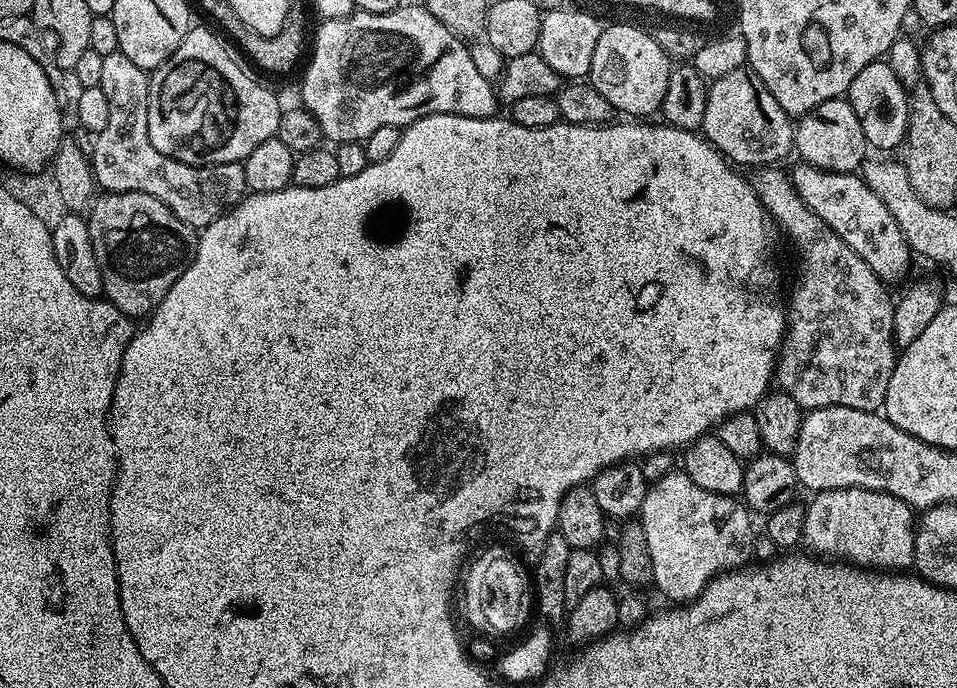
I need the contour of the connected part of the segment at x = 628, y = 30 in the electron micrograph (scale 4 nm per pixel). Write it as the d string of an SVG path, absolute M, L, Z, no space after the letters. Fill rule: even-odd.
M612 22L600 29L587 79L617 113L625 112L628 118L652 118L666 98L666 82L670 82L673 67L673 61L646 30Z

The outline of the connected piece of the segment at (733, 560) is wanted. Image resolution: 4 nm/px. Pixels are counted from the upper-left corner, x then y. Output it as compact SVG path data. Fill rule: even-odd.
M673 470L666 473L663 478L649 487L646 494L646 502L642 502L638 517L638 523L644 527L644 533L646 534L646 546L648 547L650 562L652 563L652 584L654 588L657 588L666 599L672 600L668 602L676 606L683 606L688 601L700 596L704 587L720 573L745 567L753 559L752 542L754 531L752 532L752 519L754 519L753 513L736 496L723 496L722 494L714 494L710 490L702 490L702 486L698 486L695 482L690 482L690 478L683 470Z

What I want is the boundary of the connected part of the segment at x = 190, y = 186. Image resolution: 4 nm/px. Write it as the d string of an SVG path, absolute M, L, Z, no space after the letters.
M120 51L106 54L102 58L99 88L102 94L106 94L110 119L106 122L106 130L95 133L96 145L90 148L90 159L97 185L104 192L150 194L182 218L182 222L197 230L202 230L244 199L248 183L244 177L243 163L183 164L154 150L148 129L150 76L145 68L130 62L130 58Z

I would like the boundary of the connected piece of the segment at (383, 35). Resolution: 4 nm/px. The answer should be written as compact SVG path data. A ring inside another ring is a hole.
M401 6L386 14L353 11L346 18L323 21L312 44L312 57L300 84L302 107L317 120L320 135L333 145L363 142L381 126L405 126L430 114L454 114L466 118L495 117L498 92L493 81L482 78L461 37L453 33L423 6Z

